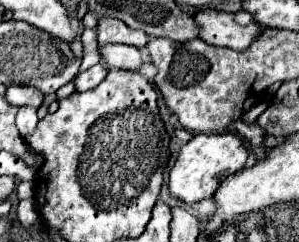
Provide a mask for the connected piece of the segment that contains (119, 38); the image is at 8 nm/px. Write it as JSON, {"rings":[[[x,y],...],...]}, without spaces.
{"rings":[[[100,16],[96,30],[98,30],[98,44],[100,46],[110,44],[110,42],[118,42],[118,44],[132,44],[132,46],[144,48],[148,44],[148,36],[142,30],[132,30],[124,22],[120,22],[118,18]]]}

